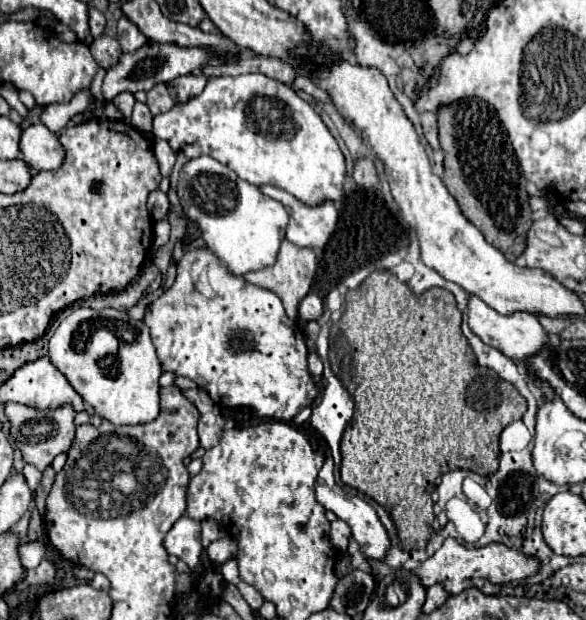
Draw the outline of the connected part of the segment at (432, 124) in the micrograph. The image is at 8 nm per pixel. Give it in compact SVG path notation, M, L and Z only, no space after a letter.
M422 112L420 122L424 126L424 136L426 136L428 144L434 148L434 152L438 152L440 150L440 144L438 144L438 116L434 112Z

